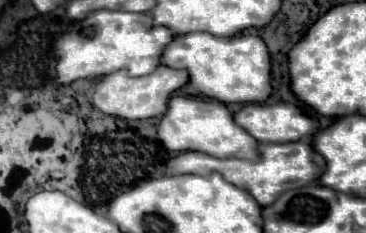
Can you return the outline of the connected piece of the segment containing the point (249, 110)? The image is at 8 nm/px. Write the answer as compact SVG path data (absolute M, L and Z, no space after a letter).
M246 105L236 115L236 123L244 127L260 143L290 143L314 135L318 119L308 117L298 105Z

